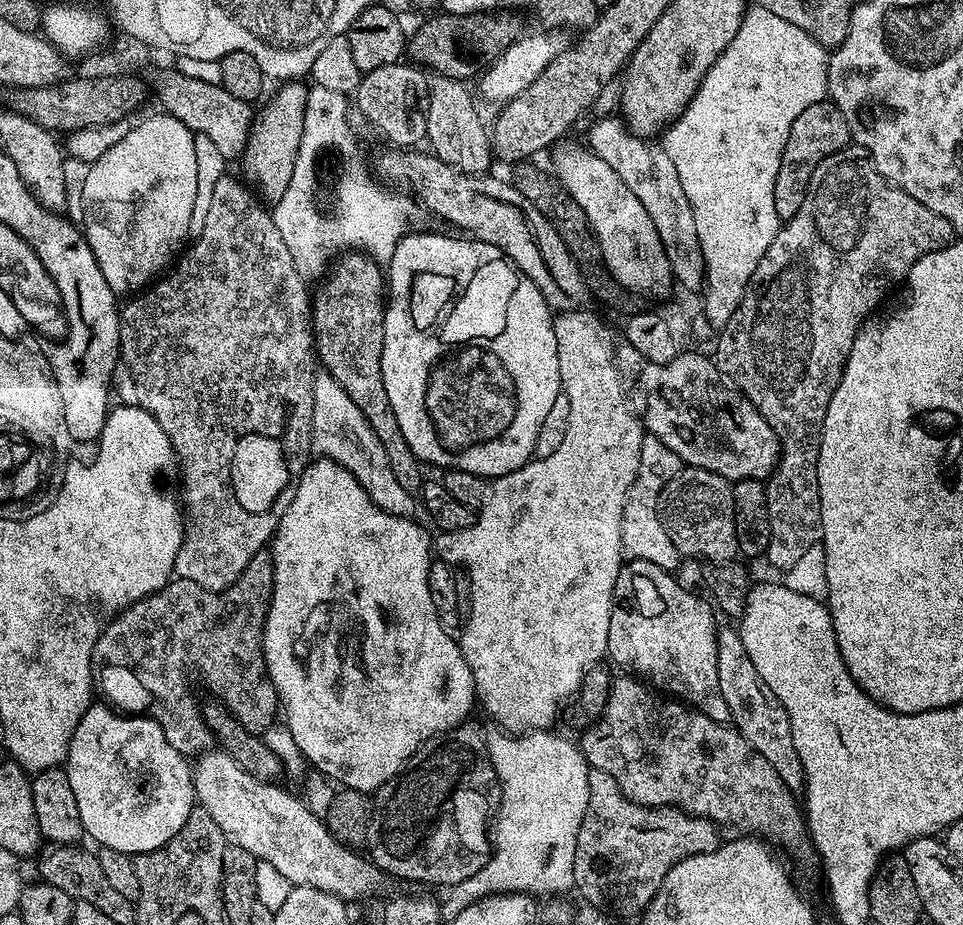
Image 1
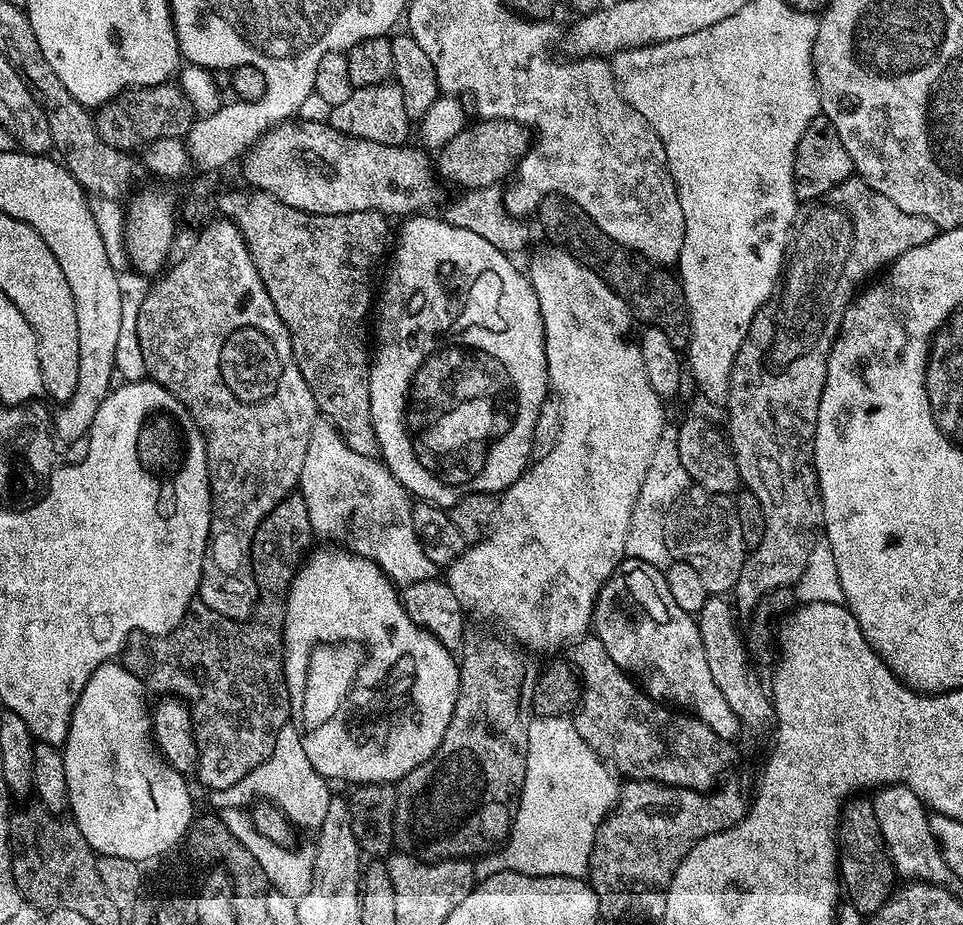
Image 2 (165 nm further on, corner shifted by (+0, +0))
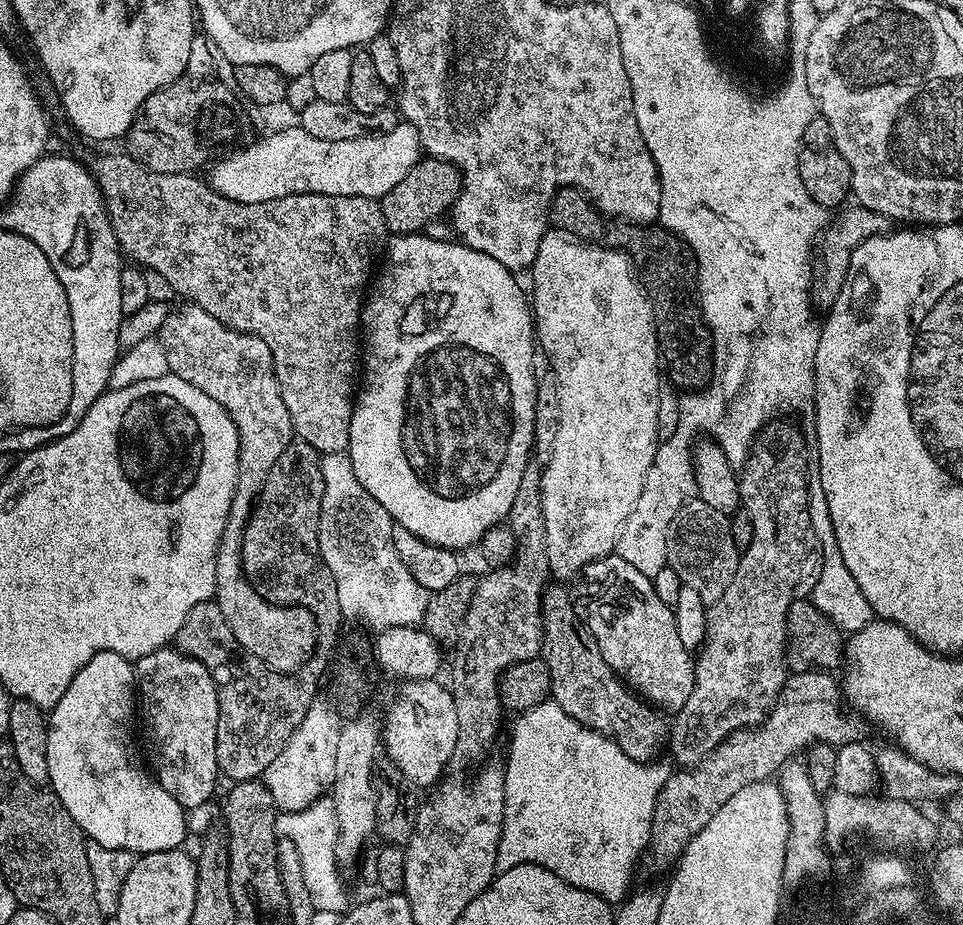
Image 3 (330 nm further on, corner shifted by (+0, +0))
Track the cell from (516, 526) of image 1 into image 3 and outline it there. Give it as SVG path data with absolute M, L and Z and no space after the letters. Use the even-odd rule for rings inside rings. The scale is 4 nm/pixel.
M548 230L541 235L540 245L538 246L538 254L534 258L530 275L532 275L532 292L530 288L530 307L534 317L534 336L538 341L538 348L541 353L545 352L548 355L548 364L552 367L552 372L556 375L556 388L554 387L554 399L556 401L556 411L558 419L556 422L556 437L554 438L554 450L552 457L548 464L543 465L540 473L540 490L541 490L541 506L542 514L544 515L544 541L546 542L546 554L548 555L548 571L553 577L556 576L557 581L568 582L571 578L579 577L580 571L586 567L590 562L600 560L604 556L613 555L616 539L620 536L620 528L626 522L626 518L630 514L630 510L634 510L634 502L638 502L638 494L642 494L642 486L646 482L646 470L650 470L650 462L654 462L654 454L658 447L658 390L662 383L662 349L656 340L656 320L652 317L652 301L648 298L648 293L645 292L643 284L640 283L637 273L634 271L633 261L630 259L629 253L616 248L604 248L603 243L600 242L585 242L578 240L574 236L567 235L559 230Z

